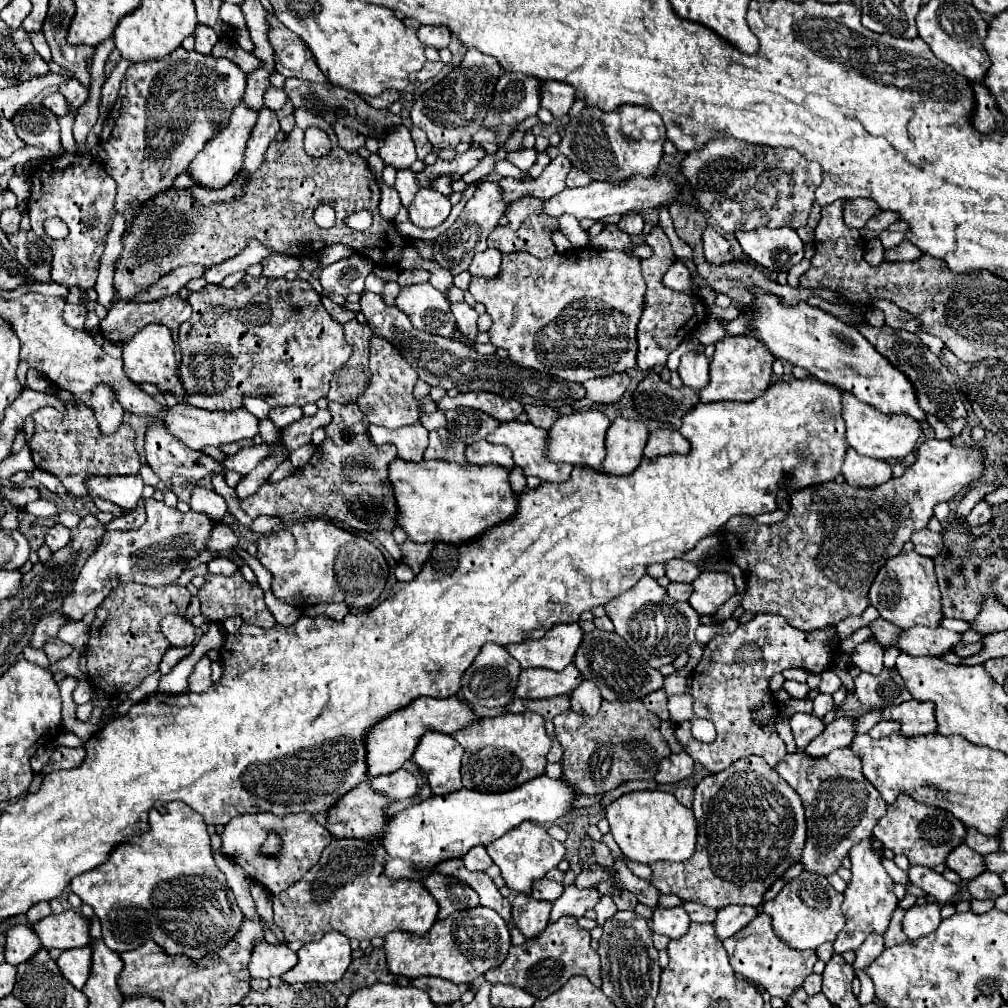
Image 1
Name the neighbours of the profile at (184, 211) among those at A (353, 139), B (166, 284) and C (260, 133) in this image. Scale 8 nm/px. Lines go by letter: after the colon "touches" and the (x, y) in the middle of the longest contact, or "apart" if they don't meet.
A: touches (339, 143)
B: touches (170, 272)
C: touches (263, 157)

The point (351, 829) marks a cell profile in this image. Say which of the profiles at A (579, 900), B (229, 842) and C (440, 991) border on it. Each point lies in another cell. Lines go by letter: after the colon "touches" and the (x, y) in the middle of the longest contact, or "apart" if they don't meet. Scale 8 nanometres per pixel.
A: apart
B: touches (328, 831)
C: apart

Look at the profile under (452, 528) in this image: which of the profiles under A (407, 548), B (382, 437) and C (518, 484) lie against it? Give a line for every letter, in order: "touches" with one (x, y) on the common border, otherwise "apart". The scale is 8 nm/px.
A: touches (420, 542)
B: touches (408, 460)
C: touches (510, 485)

